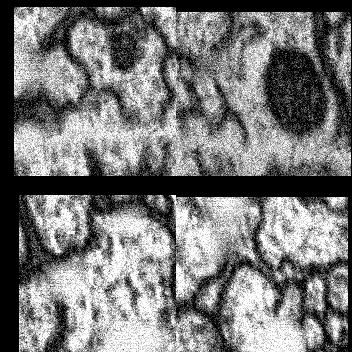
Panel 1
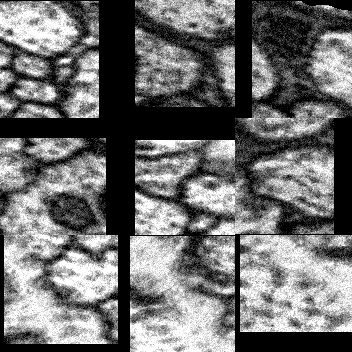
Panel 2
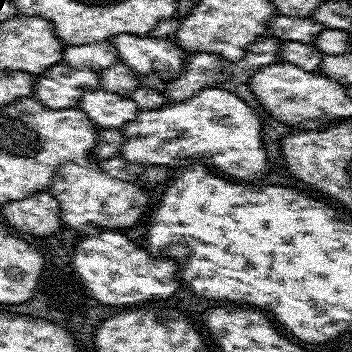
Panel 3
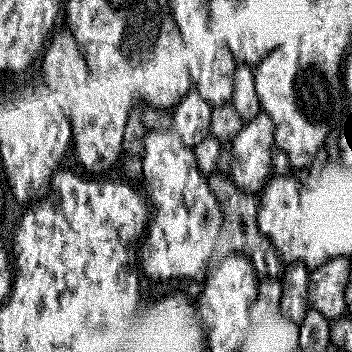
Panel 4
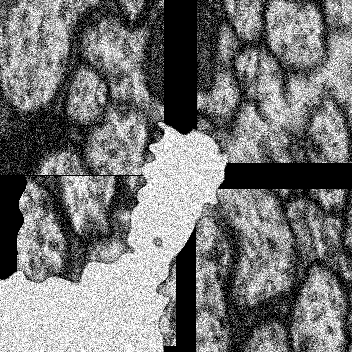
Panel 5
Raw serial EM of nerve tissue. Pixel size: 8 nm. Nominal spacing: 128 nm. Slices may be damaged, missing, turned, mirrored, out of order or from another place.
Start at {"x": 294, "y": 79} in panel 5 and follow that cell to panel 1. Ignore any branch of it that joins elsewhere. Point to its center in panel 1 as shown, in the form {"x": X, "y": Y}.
{"x": 211, "y": 102}

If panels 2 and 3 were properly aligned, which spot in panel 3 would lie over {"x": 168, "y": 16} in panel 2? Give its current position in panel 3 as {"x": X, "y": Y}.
{"x": 308, "y": 212}

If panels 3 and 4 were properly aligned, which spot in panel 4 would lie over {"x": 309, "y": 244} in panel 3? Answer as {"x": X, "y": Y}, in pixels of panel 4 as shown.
{"x": 80, "y": 329}

